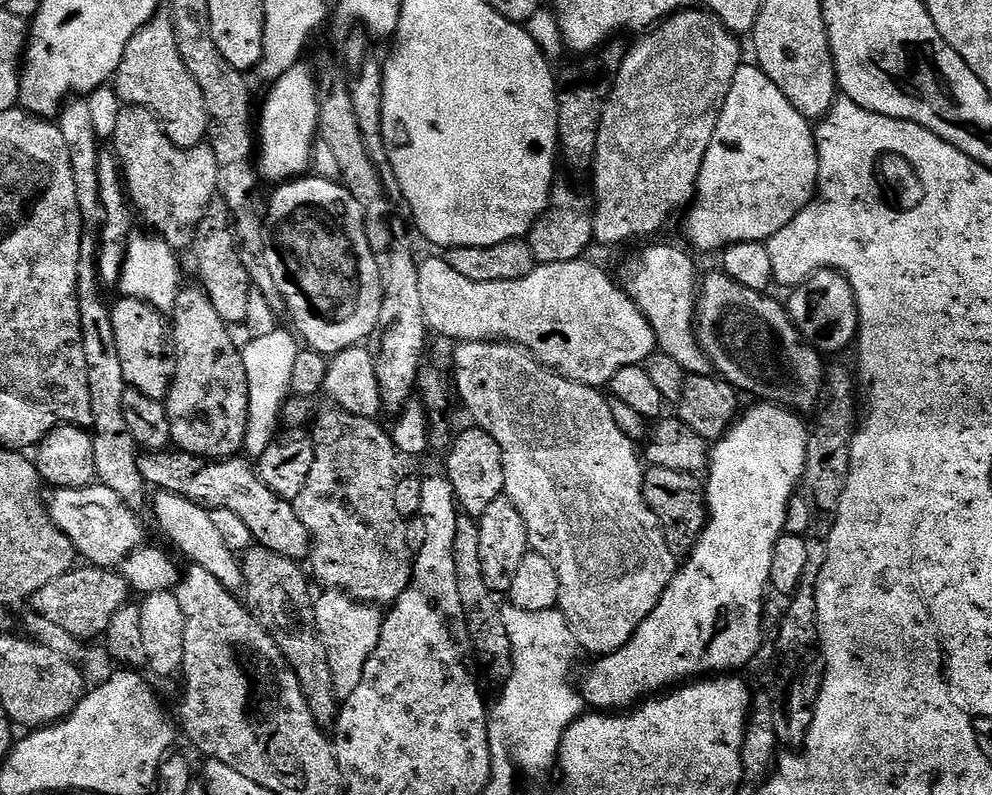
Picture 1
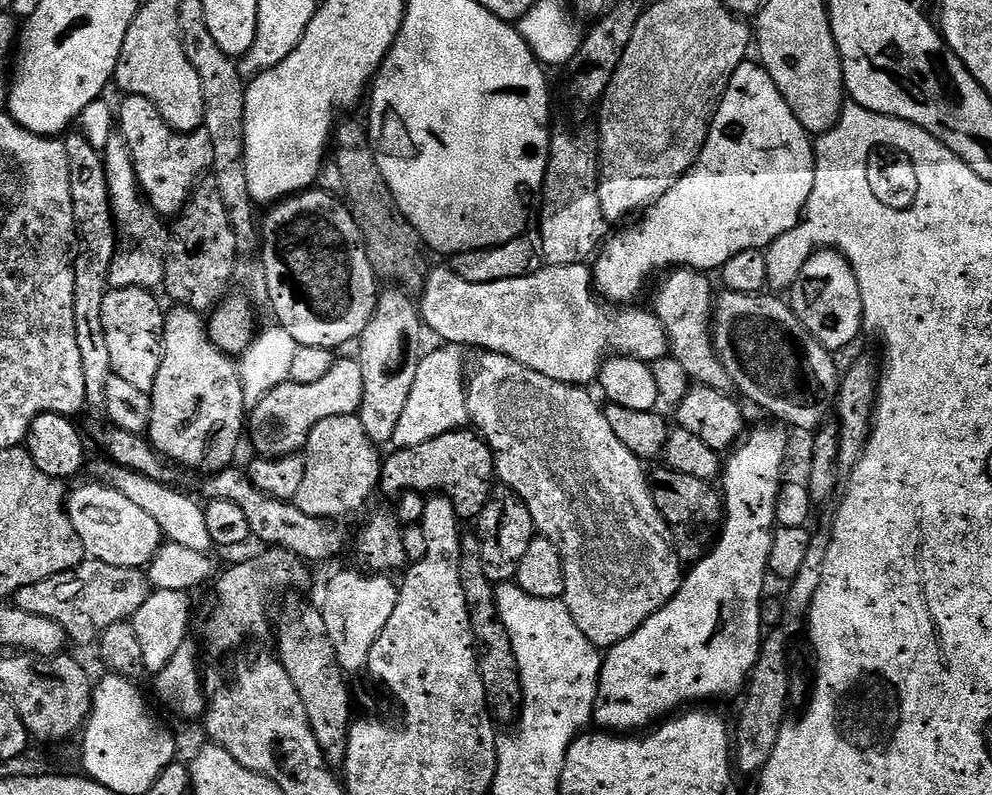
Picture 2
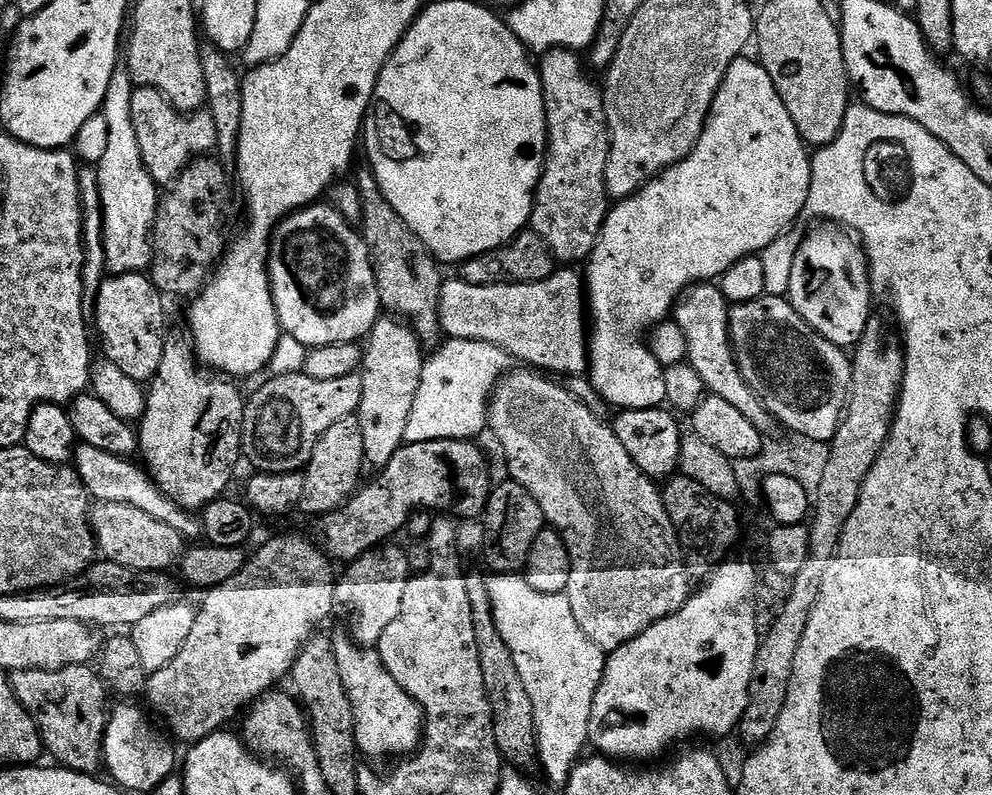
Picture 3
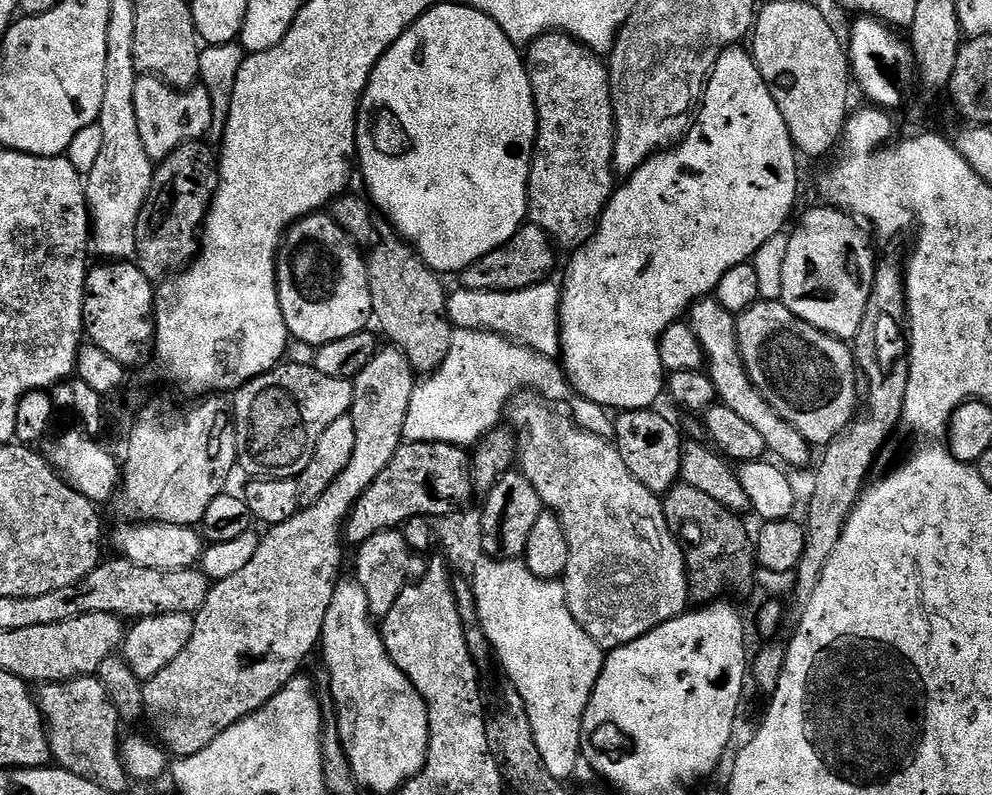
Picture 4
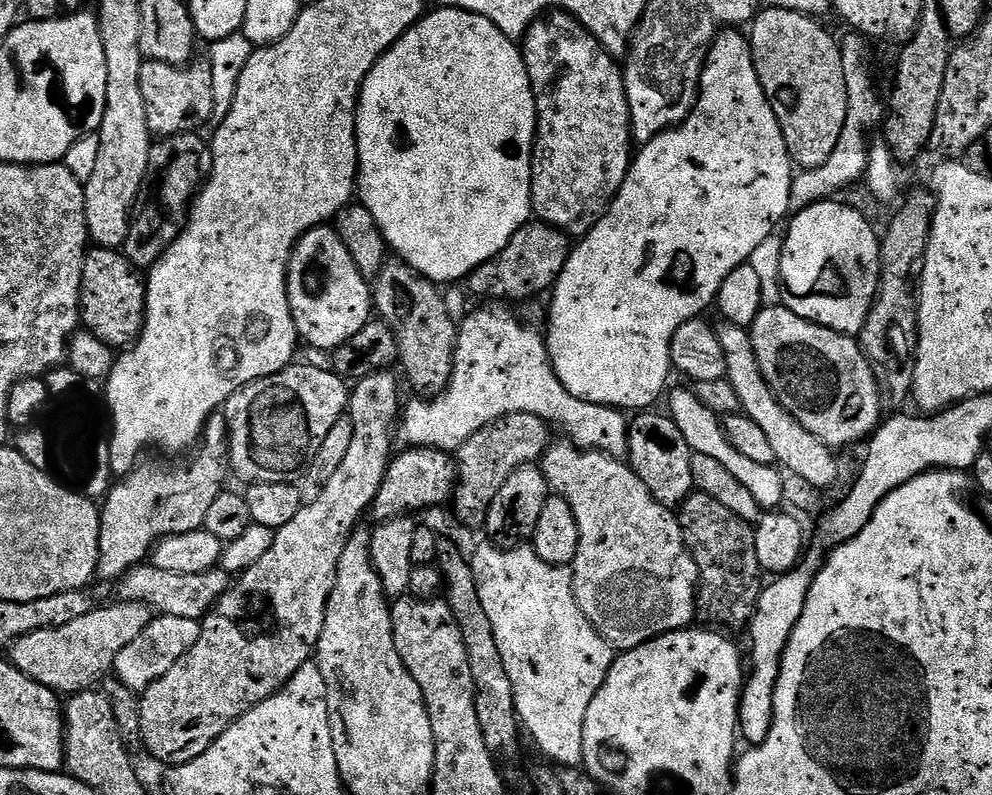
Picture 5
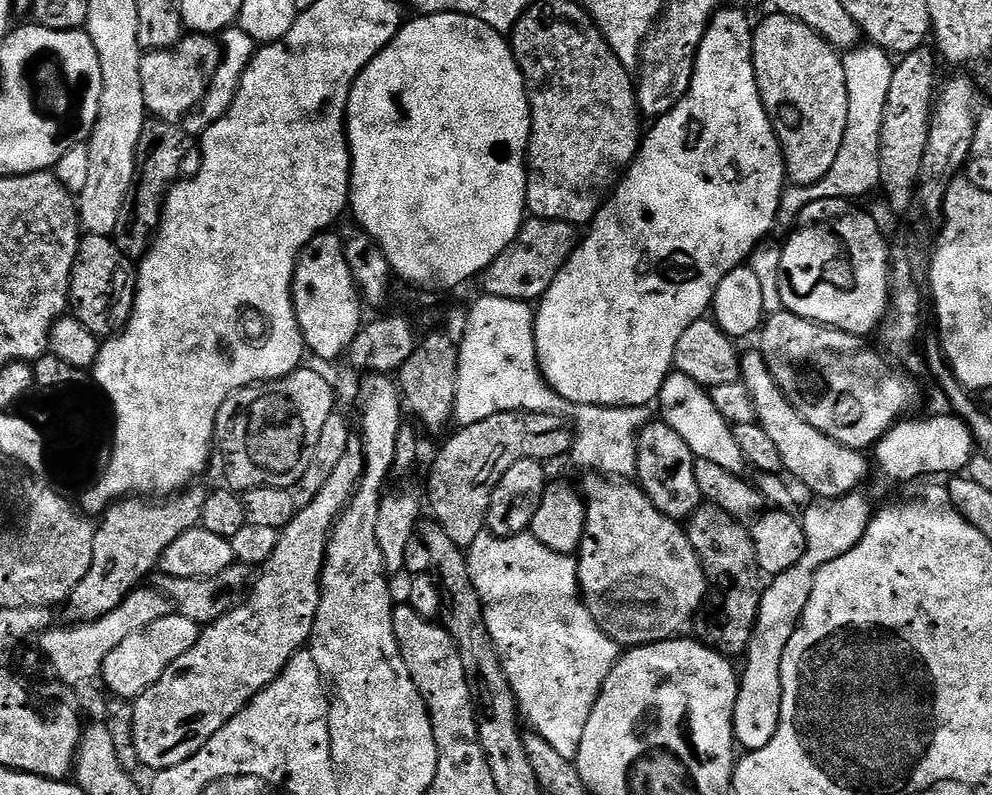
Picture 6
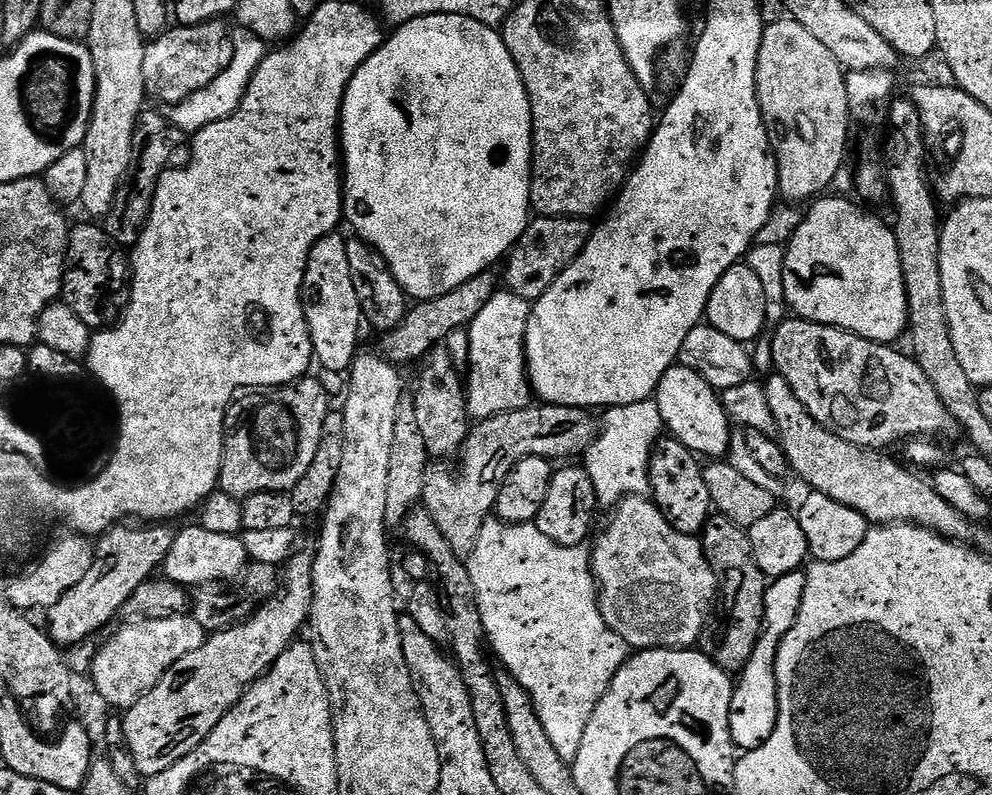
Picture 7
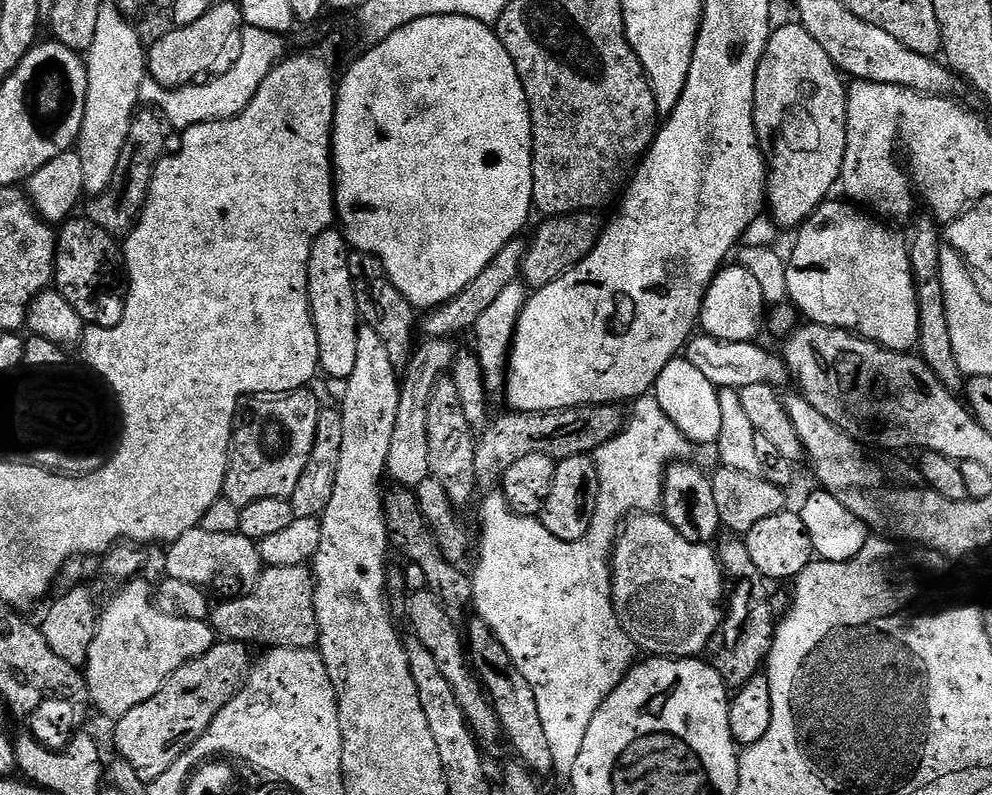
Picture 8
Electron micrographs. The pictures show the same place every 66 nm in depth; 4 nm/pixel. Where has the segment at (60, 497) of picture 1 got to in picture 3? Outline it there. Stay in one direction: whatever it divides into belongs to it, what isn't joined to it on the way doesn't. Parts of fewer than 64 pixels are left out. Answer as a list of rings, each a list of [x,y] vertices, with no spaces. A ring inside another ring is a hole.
[[[93,503],[90,523],[99,555],[109,564],[120,564],[139,572],[164,572],[172,563],[175,565],[186,551],[186,538],[178,534],[174,526],[166,526],[166,522],[158,522],[150,518],[150,514],[129,504]]]

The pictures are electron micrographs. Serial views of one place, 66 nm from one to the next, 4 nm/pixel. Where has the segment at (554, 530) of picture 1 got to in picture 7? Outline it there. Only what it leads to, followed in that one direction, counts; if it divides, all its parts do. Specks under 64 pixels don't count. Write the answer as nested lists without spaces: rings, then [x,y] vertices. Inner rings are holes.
[[[647,495],[625,496],[609,516],[612,517],[608,525],[601,530],[596,545],[590,548],[602,618],[606,618],[606,624],[614,634],[628,643],[629,649],[695,649],[710,623],[718,600],[718,581],[710,562],[706,562],[703,543],[695,536],[674,530],[674,526],[666,522],[660,508]]]

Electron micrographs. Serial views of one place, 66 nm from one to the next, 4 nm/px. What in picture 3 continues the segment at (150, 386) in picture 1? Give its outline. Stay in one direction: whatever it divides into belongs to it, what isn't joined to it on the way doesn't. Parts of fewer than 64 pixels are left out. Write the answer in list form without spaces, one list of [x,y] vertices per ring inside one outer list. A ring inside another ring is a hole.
[[[127,272],[126,274],[118,274],[117,276],[111,274],[105,275],[94,301],[94,307],[96,307],[96,330],[94,326],[94,332],[95,335],[96,332],[100,335],[100,344],[104,347],[104,352],[102,352],[103,359],[114,362],[114,366],[118,366],[118,370],[122,370],[122,374],[126,374],[130,378],[141,382],[151,381],[164,357],[164,346],[166,343],[166,335],[164,336],[164,303],[166,303],[165,297],[157,290],[154,282],[144,272]]]

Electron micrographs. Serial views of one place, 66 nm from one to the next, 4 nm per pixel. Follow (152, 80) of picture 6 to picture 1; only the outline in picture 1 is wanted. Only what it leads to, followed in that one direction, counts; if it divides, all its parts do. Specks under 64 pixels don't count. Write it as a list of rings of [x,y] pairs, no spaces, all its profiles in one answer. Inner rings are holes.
[[[121,107],[118,114],[118,130],[114,137],[114,151],[120,161],[126,196],[131,207],[140,211],[140,216],[149,224],[155,235],[160,236],[174,250],[186,250],[192,244],[196,226],[204,216],[204,209],[217,195],[217,163],[214,162],[214,150],[207,142],[193,148],[174,146],[160,128],[160,124],[144,108]]]

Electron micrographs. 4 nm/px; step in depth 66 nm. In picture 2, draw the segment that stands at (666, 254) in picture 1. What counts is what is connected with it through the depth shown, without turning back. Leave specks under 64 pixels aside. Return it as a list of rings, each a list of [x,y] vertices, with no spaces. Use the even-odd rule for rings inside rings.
[[[695,268],[669,271],[661,279],[664,281],[656,292],[654,311],[668,335],[670,355],[682,362],[682,370],[686,370],[689,381],[719,392],[728,392],[732,388],[732,380],[726,374],[716,348],[712,345],[714,291],[712,292],[712,284],[708,279],[705,273],[698,272]]]

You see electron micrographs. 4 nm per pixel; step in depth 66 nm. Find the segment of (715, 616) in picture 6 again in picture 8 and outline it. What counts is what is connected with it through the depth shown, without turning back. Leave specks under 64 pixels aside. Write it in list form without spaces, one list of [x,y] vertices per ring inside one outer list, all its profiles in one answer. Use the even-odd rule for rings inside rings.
[[[721,539],[718,544],[720,568],[724,571],[726,581],[726,607],[722,612],[720,628],[710,638],[706,656],[712,669],[724,679],[729,689],[739,690],[761,671],[765,663],[768,651],[772,648],[774,616],[772,620],[772,604],[768,601],[769,585],[758,566],[750,562],[750,552],[746,550],[743,539],[728,539],[732,540]]]

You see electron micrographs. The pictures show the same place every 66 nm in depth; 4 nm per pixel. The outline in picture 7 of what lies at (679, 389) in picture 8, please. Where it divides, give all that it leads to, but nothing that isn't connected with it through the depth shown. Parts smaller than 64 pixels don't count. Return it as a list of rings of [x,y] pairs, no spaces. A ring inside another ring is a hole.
[[[673,364],[658,382],[654,403],[658,406],[671,439],[682,442],[682,446],[686,446],[700,458],[727,457],[734,428],[724,409],[721,393],[712,388],[710,382],[702,378],[702,374],[690,370],[685,364]]]

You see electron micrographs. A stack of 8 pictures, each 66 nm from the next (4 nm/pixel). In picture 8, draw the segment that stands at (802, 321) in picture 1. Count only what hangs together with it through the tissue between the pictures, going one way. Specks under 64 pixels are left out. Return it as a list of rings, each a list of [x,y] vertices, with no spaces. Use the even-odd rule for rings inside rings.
[[[832,198],[821,204],[799,225],[795,233],[796,245],[792,248],[792,257],[789,255],[786,260],[786,282],[791,303],[803,315],[805,312],[811,323],[851,332],[892,352],[915,349],[920,342],[920,319],[916,301],[916,280],[912,276],[912,263],[908,253],[909,241],[905,237],[903,240],[892,229],[895,227],[873,218],[867,211],[843,199],[840,200]]]

